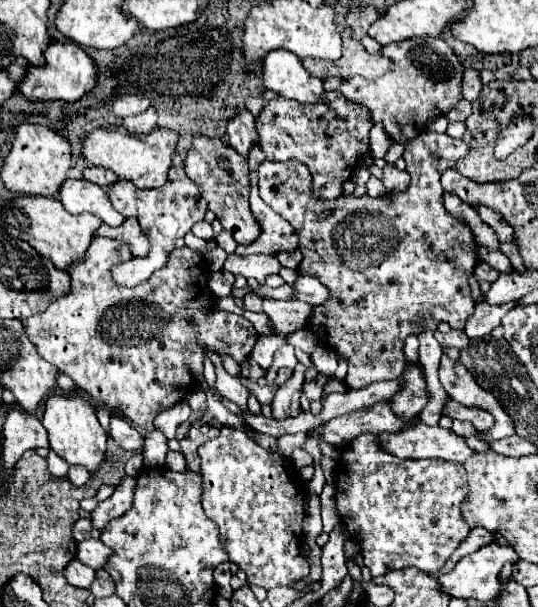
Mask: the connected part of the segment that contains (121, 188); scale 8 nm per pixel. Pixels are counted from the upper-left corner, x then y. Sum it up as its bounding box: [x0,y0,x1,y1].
[108,165,206,287]

